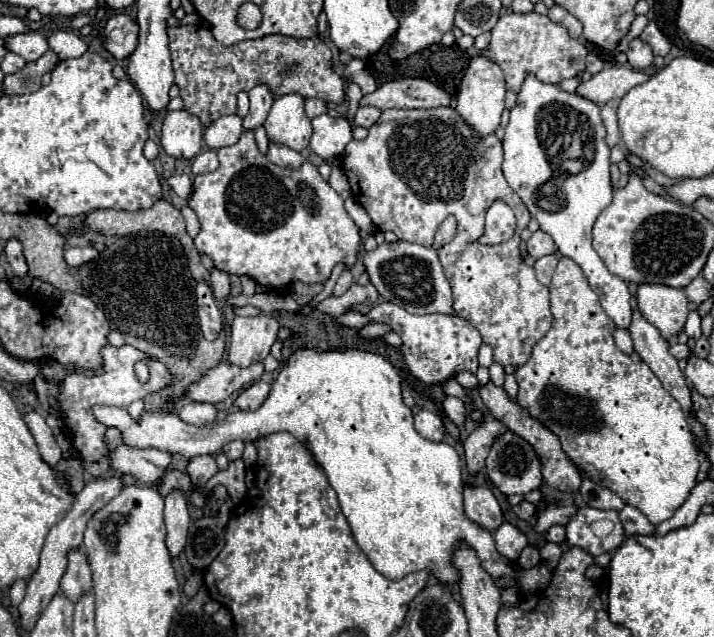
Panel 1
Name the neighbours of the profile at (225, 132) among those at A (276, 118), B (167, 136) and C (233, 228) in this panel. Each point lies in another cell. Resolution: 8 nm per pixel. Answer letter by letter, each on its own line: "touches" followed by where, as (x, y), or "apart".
A: apart
B: touches (201, 137)
C: touches (233, 143)

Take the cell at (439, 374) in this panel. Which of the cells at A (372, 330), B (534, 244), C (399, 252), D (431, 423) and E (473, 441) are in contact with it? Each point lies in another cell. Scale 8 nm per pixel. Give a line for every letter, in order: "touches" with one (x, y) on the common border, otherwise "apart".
A: touches (383, 322)
B: apart
C: touches (418, 314)
D: apart
E: apart

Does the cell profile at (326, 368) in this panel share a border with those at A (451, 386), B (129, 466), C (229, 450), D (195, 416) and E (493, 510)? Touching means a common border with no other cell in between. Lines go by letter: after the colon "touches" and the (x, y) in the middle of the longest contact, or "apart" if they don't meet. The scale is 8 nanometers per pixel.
A: apart
B: touches (148, 447)
C: touches (232, 441)
D: touches (194, 424)
E: touches (468, 517)

